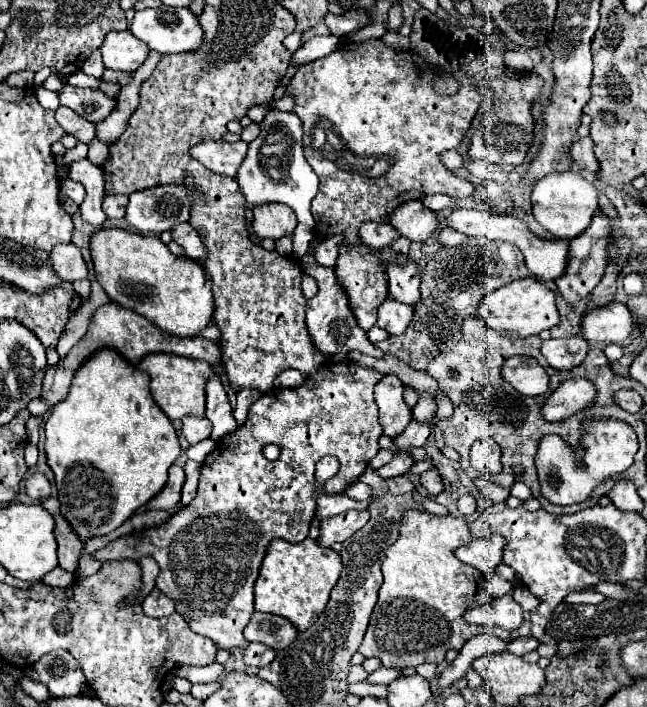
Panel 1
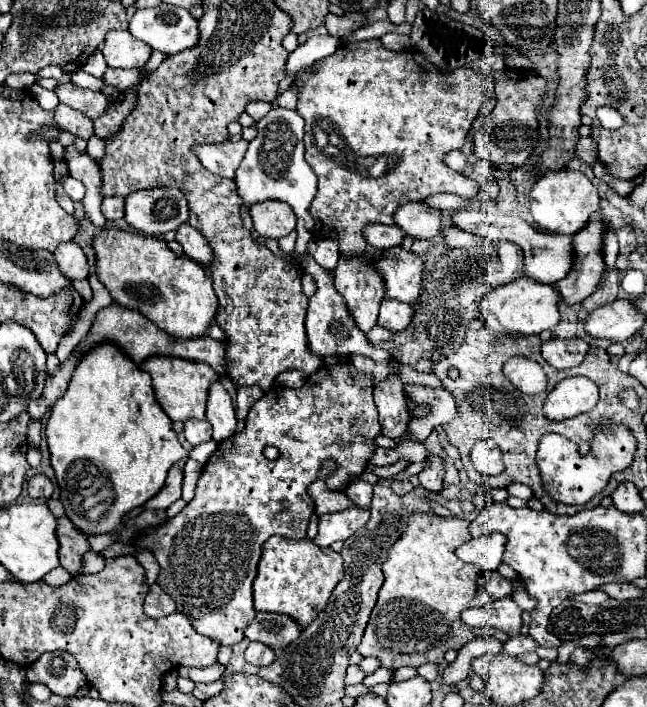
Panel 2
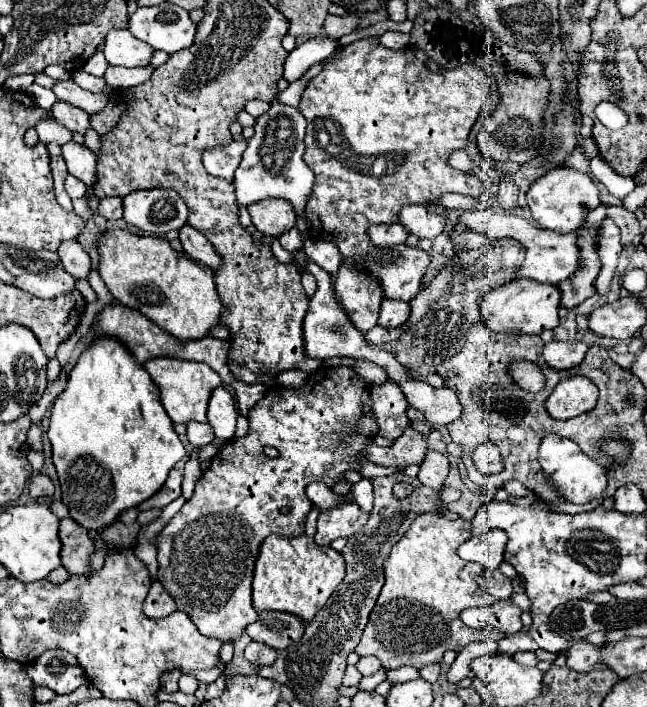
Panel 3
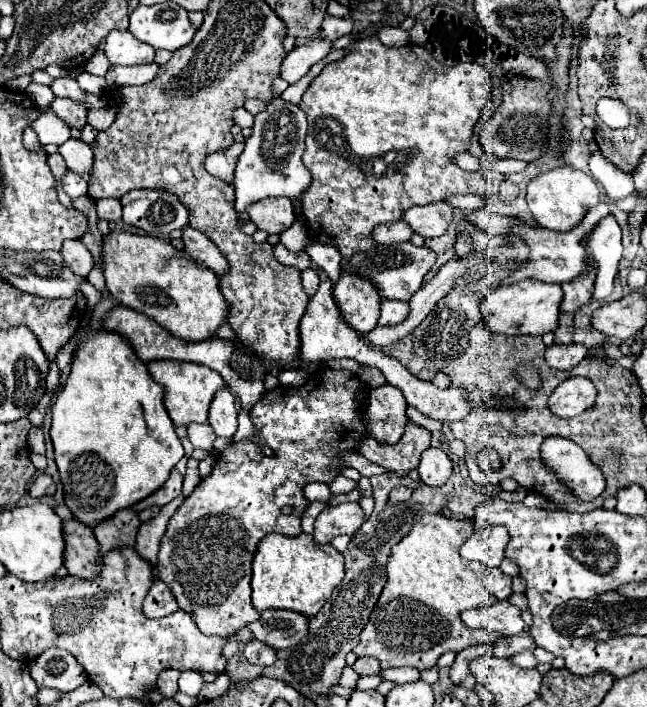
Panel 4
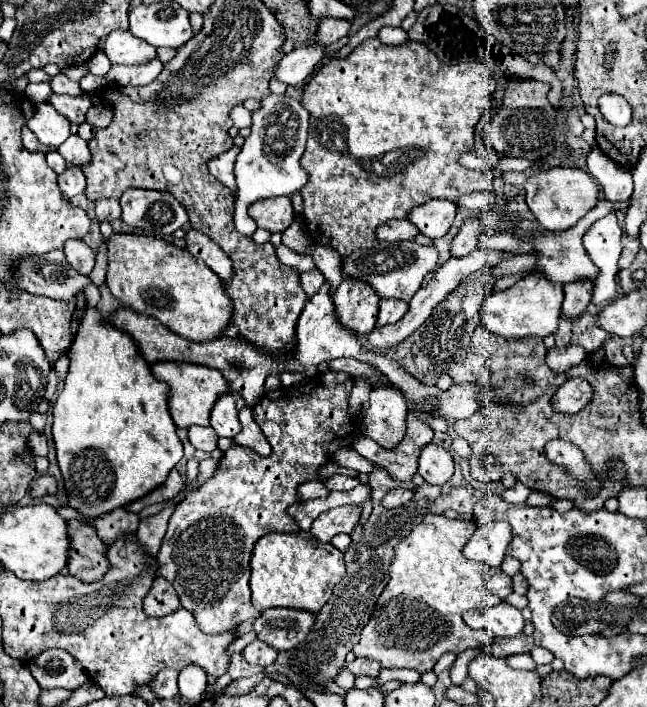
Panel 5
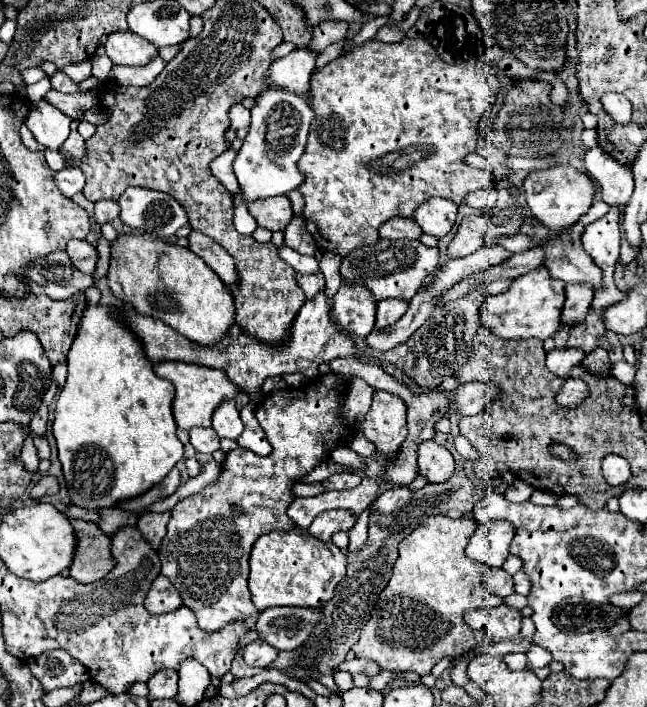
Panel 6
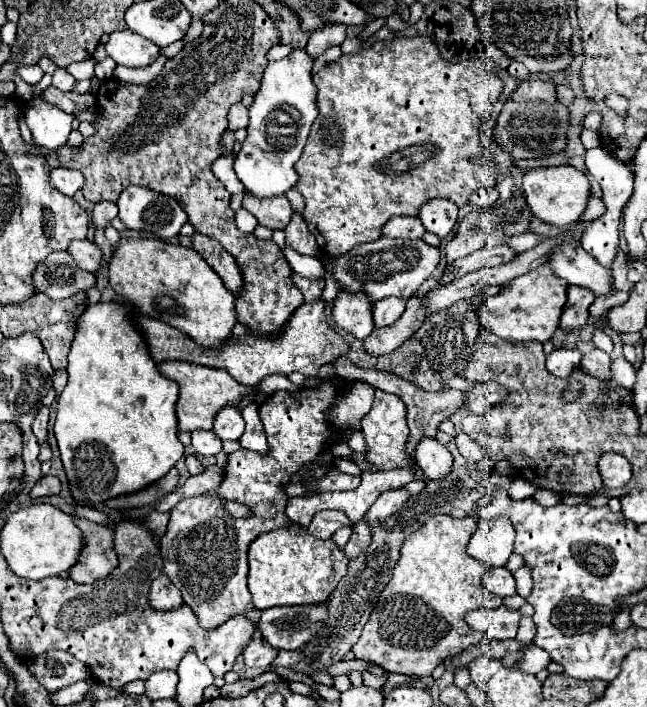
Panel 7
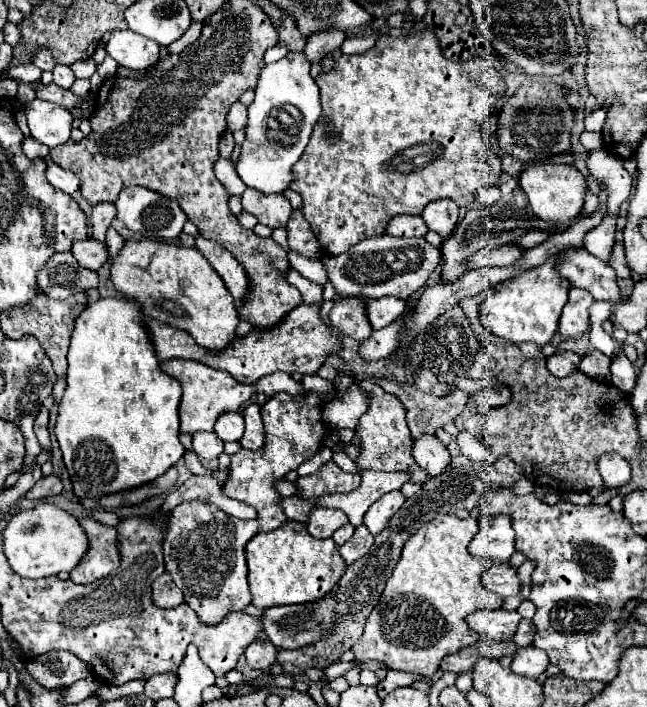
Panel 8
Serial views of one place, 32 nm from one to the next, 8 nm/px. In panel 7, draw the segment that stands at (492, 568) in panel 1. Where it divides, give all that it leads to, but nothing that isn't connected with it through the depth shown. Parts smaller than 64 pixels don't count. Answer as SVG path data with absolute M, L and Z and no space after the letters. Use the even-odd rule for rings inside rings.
M508 518L479 520L476 534L470 538L468 554L488 562L490 566L506 564L514 552L514 528Z

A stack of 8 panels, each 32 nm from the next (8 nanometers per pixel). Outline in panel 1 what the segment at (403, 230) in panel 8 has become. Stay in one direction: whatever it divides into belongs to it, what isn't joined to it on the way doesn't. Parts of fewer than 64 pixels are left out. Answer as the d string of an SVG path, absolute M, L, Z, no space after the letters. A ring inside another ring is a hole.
M368 222L368 224L362 224L362 228L360 228L360 240L374 250L392 246L398 238L400 238L400 232L392 224Z

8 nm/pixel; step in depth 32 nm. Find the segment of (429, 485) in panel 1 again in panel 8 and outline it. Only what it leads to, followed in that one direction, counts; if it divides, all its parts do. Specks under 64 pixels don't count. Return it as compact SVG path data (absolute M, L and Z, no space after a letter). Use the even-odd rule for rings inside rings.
M434 434L418 436L412 444L412 456L430 476L444 472L450 462L450 452Z

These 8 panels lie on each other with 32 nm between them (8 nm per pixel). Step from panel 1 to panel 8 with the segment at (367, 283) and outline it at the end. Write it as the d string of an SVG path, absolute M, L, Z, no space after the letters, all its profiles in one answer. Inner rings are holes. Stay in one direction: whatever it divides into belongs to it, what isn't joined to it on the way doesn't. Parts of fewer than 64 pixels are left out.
M338 298L330 312L330 324L344 336L350 336L358 342L368 340L368 336L372 334L372 326L368 324L368 318L364 316L362 298L358 300L340 300Z

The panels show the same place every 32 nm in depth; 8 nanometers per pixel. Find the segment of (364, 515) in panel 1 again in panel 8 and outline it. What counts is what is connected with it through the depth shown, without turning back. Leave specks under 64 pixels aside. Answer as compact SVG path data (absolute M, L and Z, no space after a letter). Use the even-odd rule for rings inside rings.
M314 506L310 510L309 520L306 524L308 532L316 538L328 538L334 534L334 530L338 530L340 526L348 524L349 519L342 510L336 508L324 508L324 506Z

